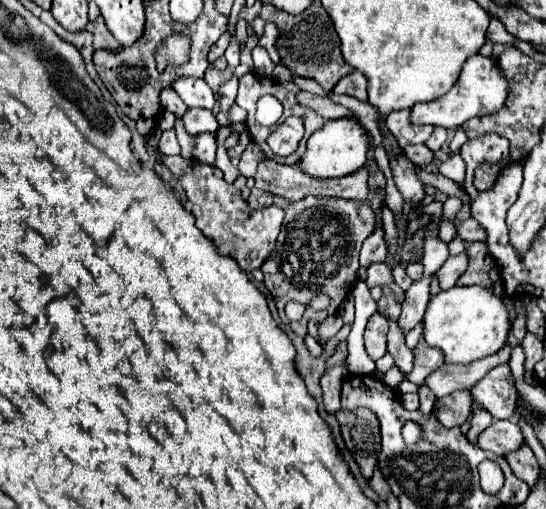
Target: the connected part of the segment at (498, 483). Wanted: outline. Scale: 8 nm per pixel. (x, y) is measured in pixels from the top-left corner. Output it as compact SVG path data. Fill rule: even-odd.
M484 460L480 466L480 484L482 484L482 490L484 492L498 492L502 486L504 486L504 474L500 470L500 466L492 460Z

